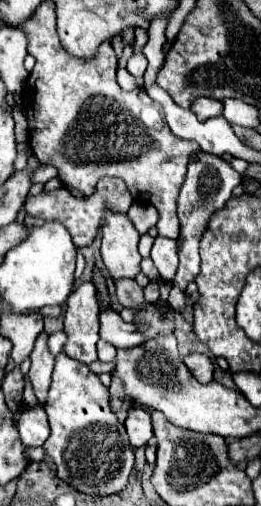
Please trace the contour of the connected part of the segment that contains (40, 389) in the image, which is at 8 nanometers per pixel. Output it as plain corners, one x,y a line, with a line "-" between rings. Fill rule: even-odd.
41,332
37,342
35,342
35,348
31,352
31,370
29,370
29,378
31,378
31,384
33,384
33,390
35,390
35,396
37,400
45,402
47,400
47,392
49,392
49,386
51,386
51,372
53,372
53,356
49,352
49,346
47,346
47,332

